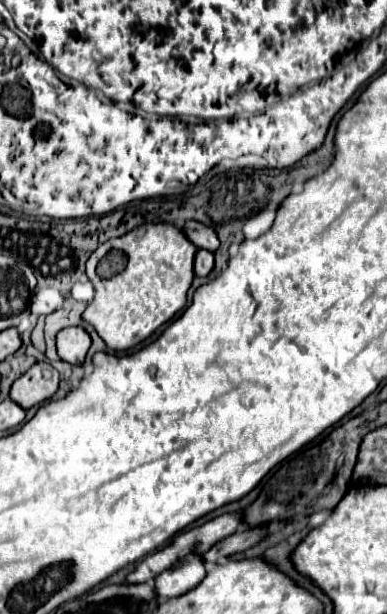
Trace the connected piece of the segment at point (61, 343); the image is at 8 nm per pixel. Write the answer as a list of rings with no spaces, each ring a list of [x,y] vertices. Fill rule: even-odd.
[[[66,327],[58,335],[58,355],[72,363],[80,365],[90,349],[90,335],[82,327]]]

